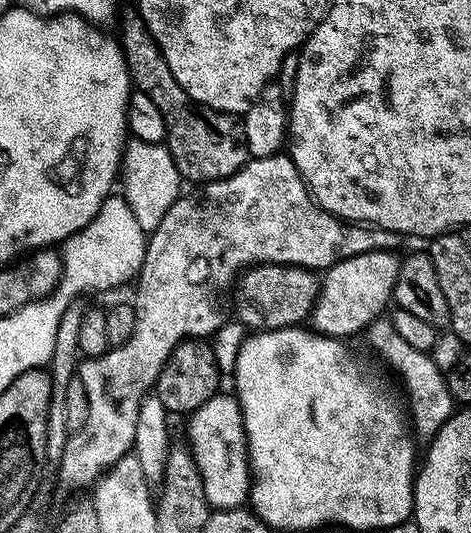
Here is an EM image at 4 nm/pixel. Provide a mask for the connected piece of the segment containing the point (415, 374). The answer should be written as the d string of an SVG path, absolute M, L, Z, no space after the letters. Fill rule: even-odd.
M377 319L368 326L366 330L368 341L372 349L400 376L404 389L408 392L407 408L410 410L410 421L414 426L414 433L417 438L435 437L439 429L443 427L454 412L454 402L445 374L434 364L428 353L418 351L406 343L398 331L394 331L391 320ZM412 408L412 409L411 409ZM416 424L416 425L415 425Z

